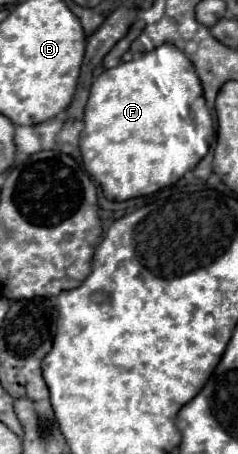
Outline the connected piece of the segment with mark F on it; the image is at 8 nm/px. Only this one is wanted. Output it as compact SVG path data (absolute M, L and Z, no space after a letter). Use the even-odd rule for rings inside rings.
M163 44L135 60L101 72L91 84L83 124L85 128L79 136L83 168L103 188L105 198L117 202L153 194L175 184L185 172L197 166L197 162L207 154L215 136L199 76L191 60L171 44Z

